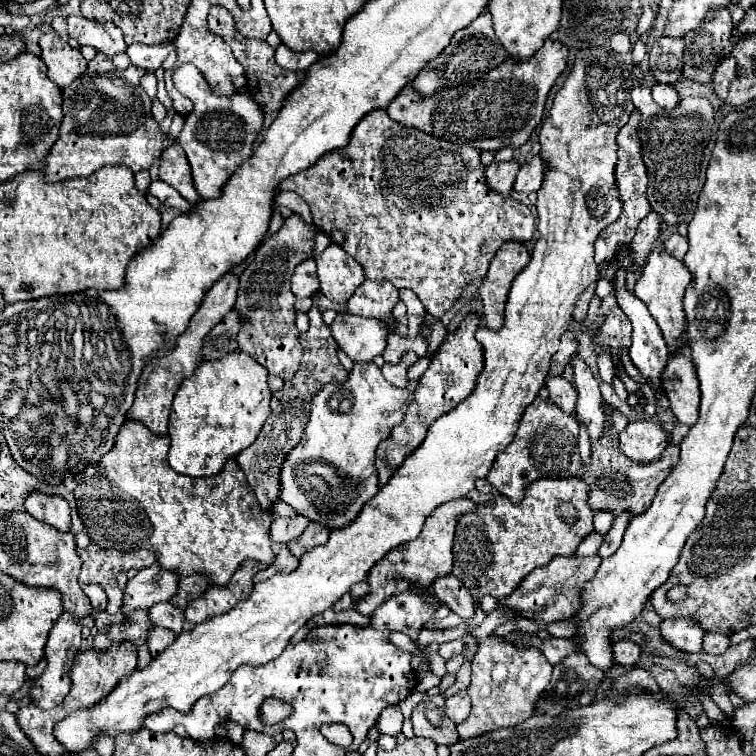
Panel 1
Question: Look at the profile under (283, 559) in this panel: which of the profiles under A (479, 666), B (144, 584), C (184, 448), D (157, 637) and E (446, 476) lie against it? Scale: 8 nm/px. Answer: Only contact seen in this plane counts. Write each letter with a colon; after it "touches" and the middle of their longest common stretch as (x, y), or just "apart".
A: apart
B: apart
C: apart
D: apart
E: touches (281, 572)

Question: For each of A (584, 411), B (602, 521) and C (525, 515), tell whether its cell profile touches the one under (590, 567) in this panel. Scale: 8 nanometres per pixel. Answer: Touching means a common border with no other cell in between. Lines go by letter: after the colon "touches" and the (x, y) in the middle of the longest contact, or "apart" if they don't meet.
A: apart
B: apart
C: touches (534, 569)

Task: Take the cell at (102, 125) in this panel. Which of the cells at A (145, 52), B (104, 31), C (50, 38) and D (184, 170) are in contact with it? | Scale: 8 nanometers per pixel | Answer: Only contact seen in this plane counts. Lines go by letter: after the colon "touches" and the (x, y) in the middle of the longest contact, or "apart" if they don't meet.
A: touches (138, 66)
B: touches (105, 55)
C: touches (78, 77)
D: touches (164, 149)

